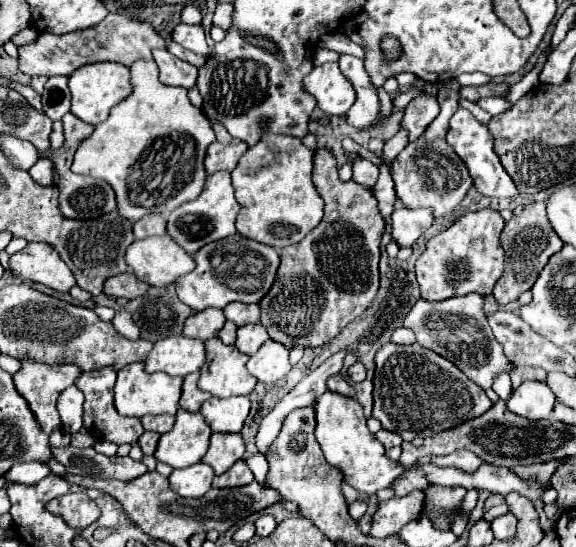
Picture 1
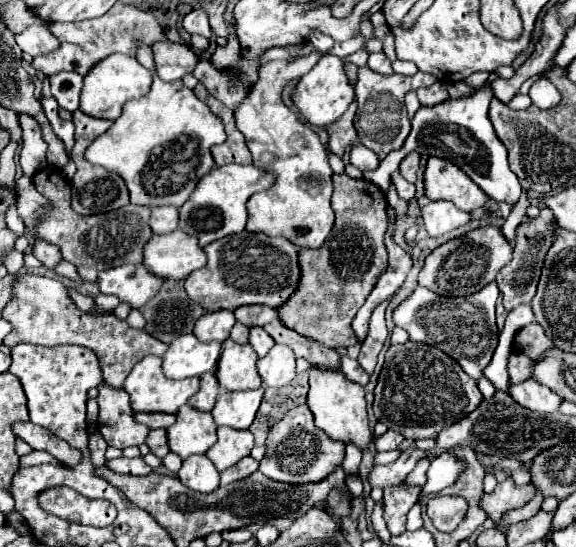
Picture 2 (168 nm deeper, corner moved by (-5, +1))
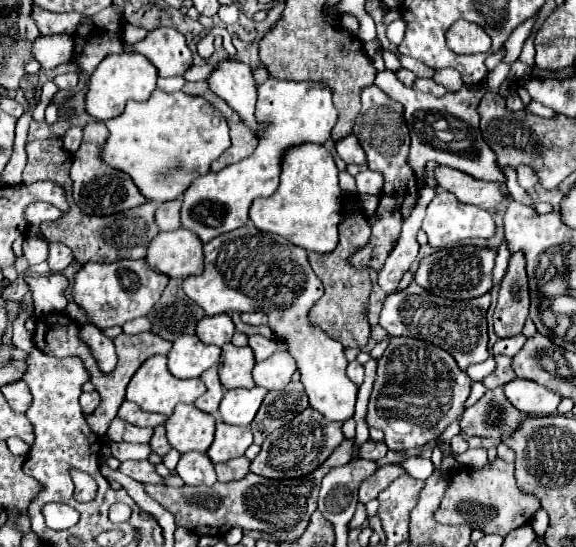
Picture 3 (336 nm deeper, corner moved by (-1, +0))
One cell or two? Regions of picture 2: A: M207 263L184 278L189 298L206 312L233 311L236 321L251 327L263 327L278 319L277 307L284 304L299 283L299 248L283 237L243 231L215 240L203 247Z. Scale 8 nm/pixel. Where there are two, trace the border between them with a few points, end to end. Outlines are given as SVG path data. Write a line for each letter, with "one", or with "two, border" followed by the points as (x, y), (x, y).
A: two, border (275, 308), (266, 304), (253, 303), (240, 305), (233, 311)

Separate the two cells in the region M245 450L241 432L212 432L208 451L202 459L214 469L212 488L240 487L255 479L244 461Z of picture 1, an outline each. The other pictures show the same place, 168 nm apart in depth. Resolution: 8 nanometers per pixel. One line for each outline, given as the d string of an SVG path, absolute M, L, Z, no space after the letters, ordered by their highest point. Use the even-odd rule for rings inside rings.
M212 432L207 453L202 462L214 469L215 475L222 475L232 464L245 458L246 444L238 433Z
M245 458L239 459L233 463L232 467L222 475L215 475L212 488L240 487L251 483L255 478L244 460Z

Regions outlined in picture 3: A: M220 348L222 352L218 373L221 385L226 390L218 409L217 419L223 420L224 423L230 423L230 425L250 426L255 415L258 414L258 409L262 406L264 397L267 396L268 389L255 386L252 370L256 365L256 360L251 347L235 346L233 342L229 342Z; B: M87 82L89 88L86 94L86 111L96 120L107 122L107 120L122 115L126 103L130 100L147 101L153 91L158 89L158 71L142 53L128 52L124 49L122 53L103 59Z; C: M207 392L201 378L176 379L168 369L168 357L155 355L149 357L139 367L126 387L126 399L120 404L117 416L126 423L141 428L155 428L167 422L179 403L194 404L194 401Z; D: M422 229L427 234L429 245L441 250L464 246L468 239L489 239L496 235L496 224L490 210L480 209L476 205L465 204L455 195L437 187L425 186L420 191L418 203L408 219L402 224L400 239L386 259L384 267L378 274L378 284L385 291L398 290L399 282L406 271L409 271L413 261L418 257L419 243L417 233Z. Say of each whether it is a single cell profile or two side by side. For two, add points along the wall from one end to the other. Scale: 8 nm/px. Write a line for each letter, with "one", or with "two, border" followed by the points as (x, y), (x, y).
A: two, border (254, 386), (250, 388), (236, 387), (226, 390)
B: one
C: two, border (126, 397), (147, 412), (157, 412), (167, 416)
D: two, border (437, 189), (425, 208), (425, 215), (421, 221), (420, 228)

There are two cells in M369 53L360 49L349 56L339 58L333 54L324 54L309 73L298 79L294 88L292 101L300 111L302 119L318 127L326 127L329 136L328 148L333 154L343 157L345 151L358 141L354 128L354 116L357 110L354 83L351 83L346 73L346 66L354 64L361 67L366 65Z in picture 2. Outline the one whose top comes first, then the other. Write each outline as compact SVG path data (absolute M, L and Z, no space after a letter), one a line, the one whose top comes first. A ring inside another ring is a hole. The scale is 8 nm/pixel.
M360 49L344 58L339 58L333 54L321 56L315 67L298 79L294 88L292 101L299 109L302 119L318 127L328 127L334 120L340 118L350 108L350 104L356 101L354 83L351 83L347 76L346 66L350 64L357 67L366 65L368 57L369 53L366 53L365 49Z
M356 101L350 104L350 108L340 118L326 127L329 136L328 148L333 154L343 157L345 151L358 141L357 131L354 128L354 116L357 110Z

